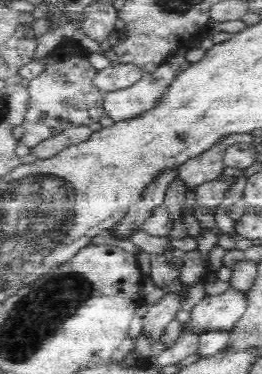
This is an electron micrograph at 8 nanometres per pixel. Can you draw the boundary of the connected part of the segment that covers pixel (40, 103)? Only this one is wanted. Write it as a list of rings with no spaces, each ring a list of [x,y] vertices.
[[[71,37],[47,56],[43,73],[31,79],[29,85],[25,87],[29,101],[21,124],[24,129],[23,135],[17,140],[17,145],[25,145],[32,149],[41,141],[58,135],[69,127],[89,126],[107,115],[104,107],[107,92],[95,85],[95,77],[99,71],[90,62],[91,54],[89,49],[83,48],[79,41]]]

